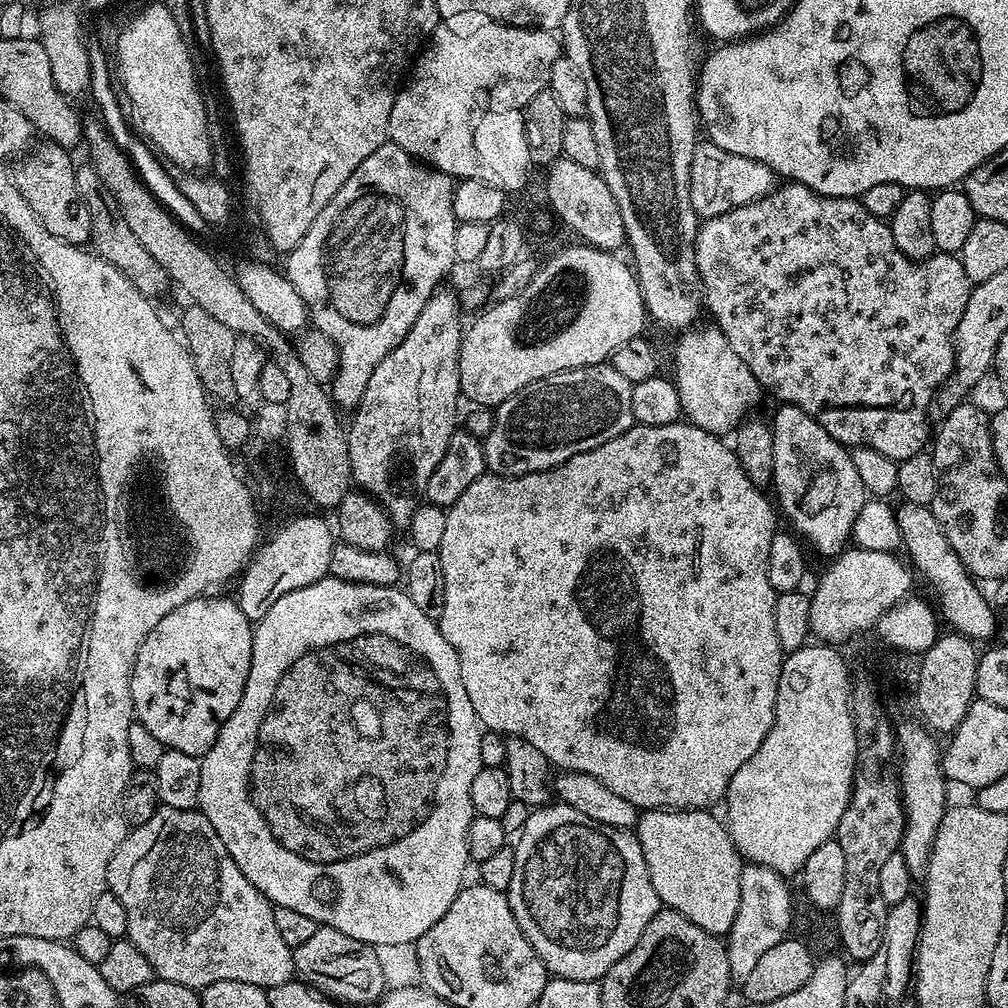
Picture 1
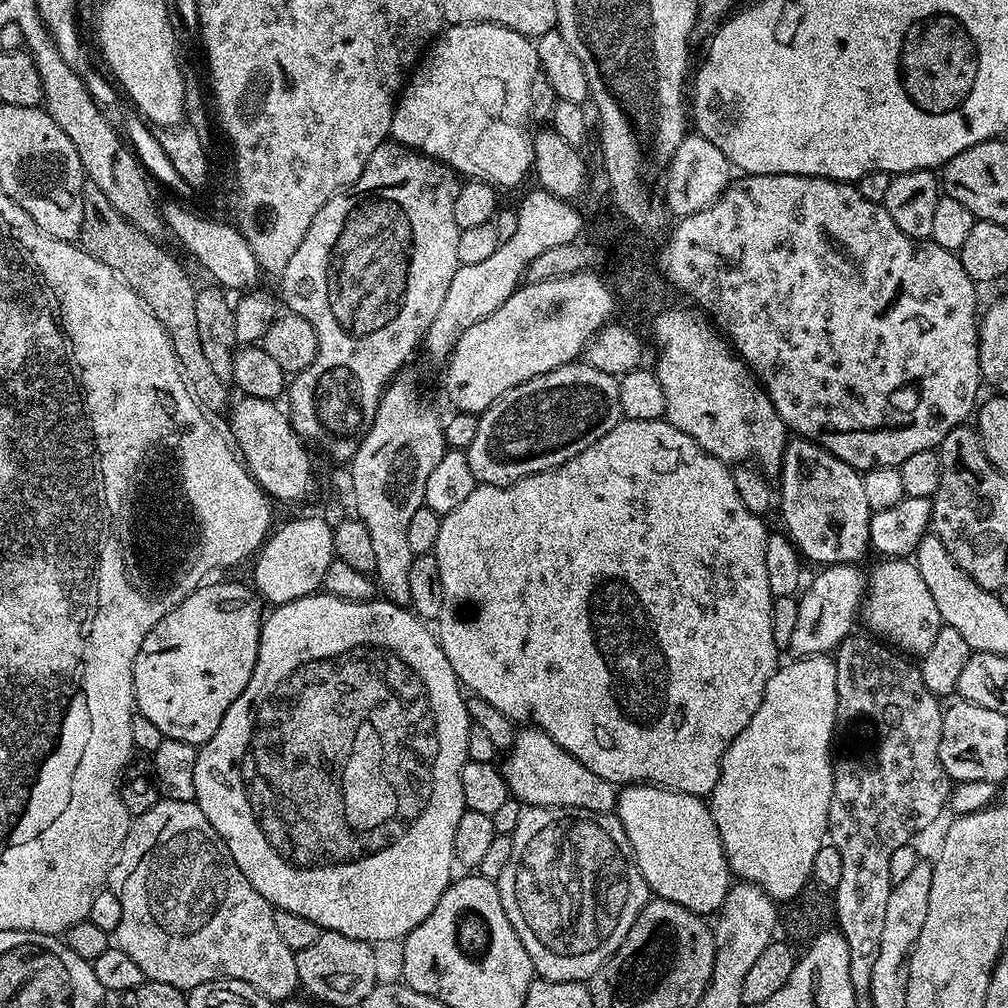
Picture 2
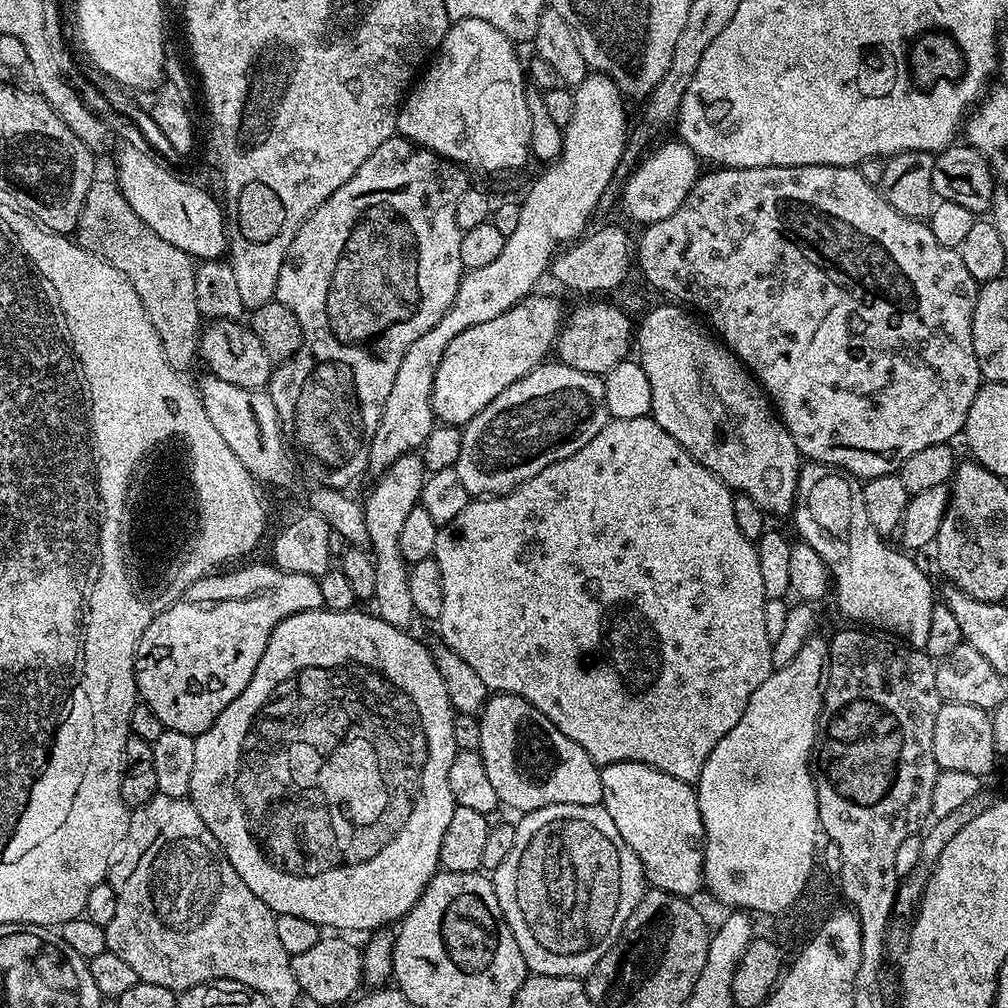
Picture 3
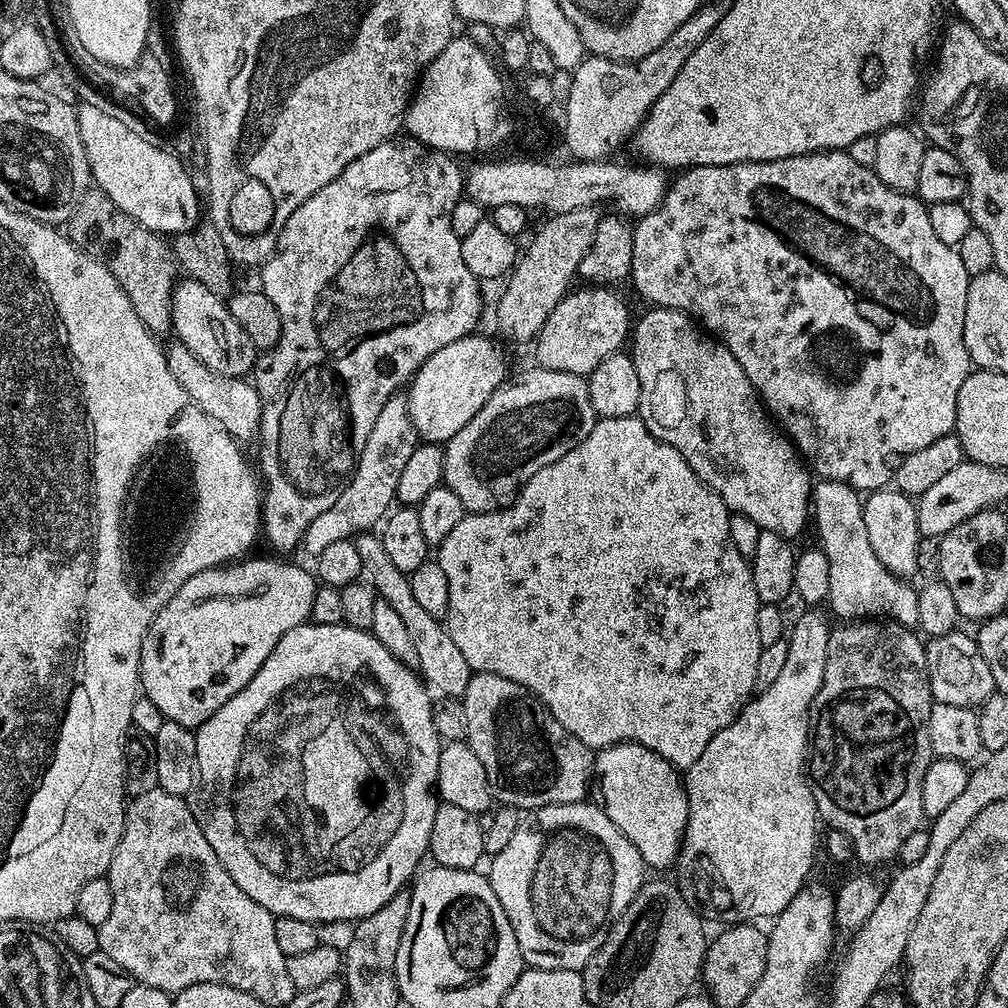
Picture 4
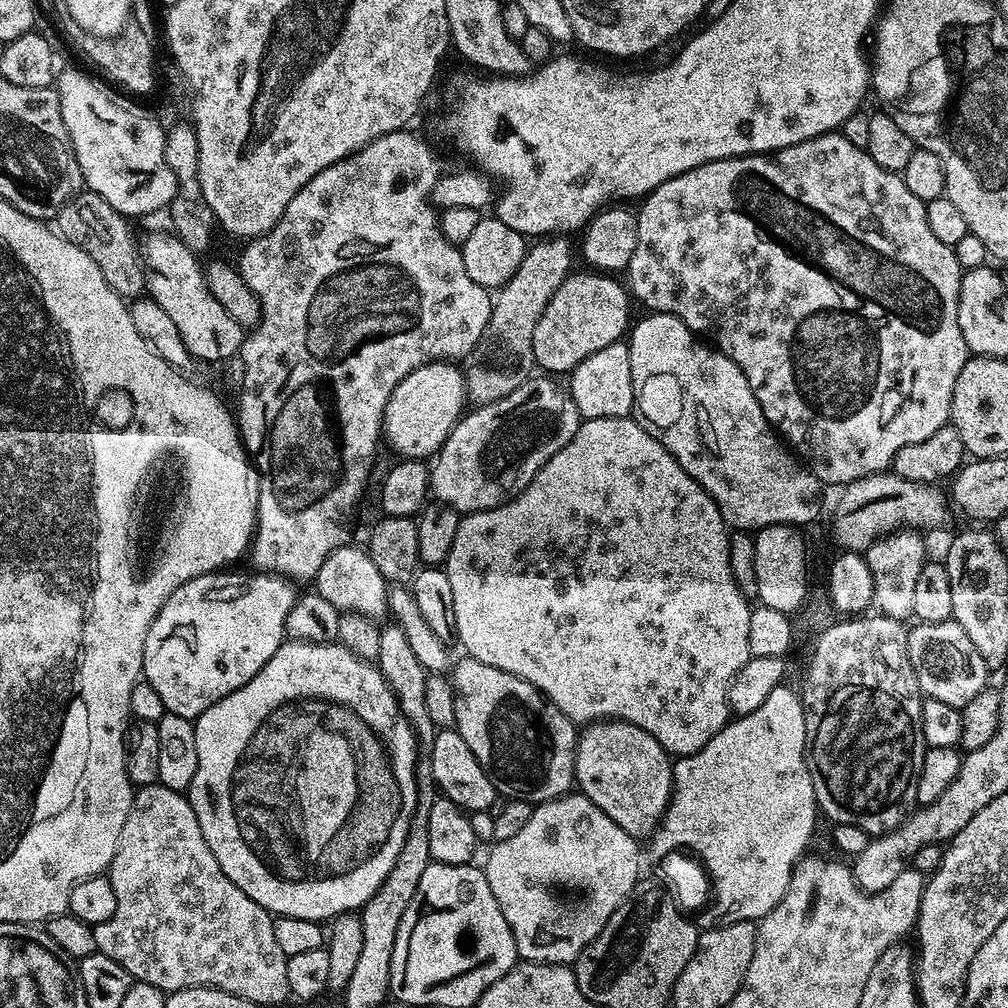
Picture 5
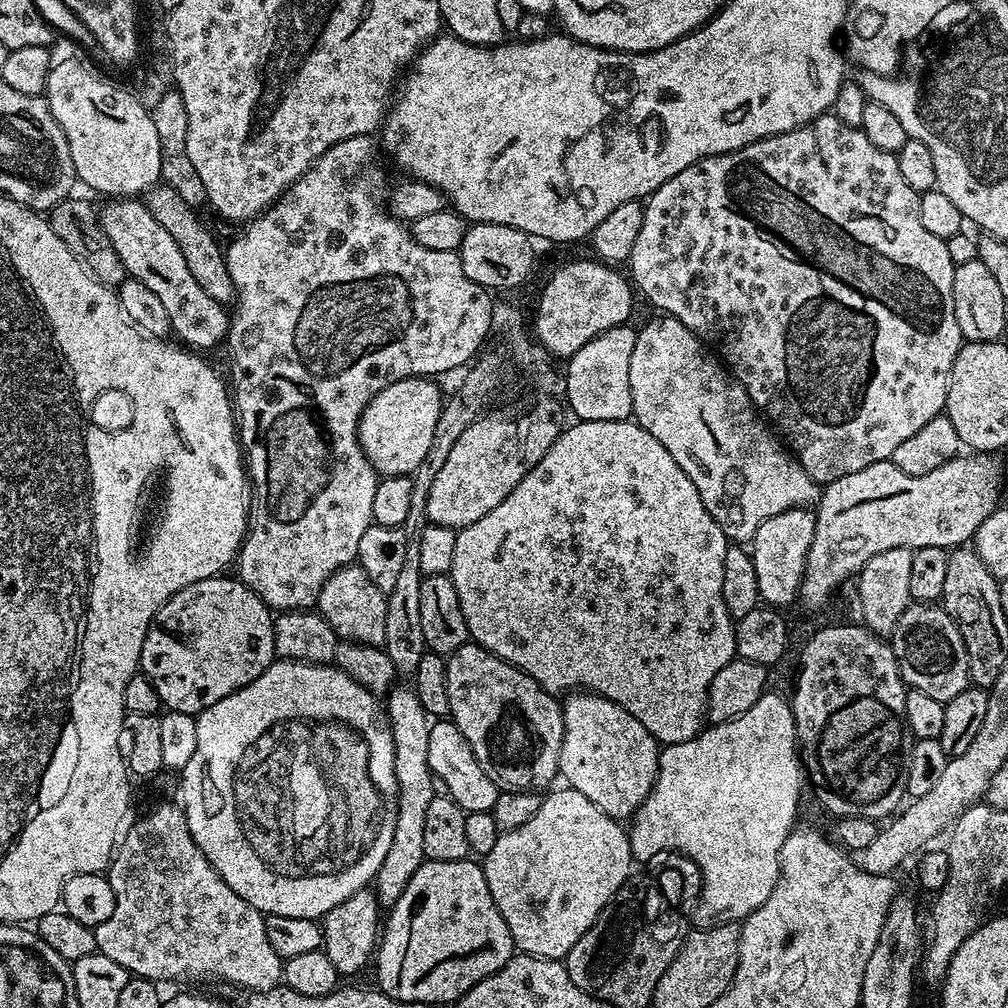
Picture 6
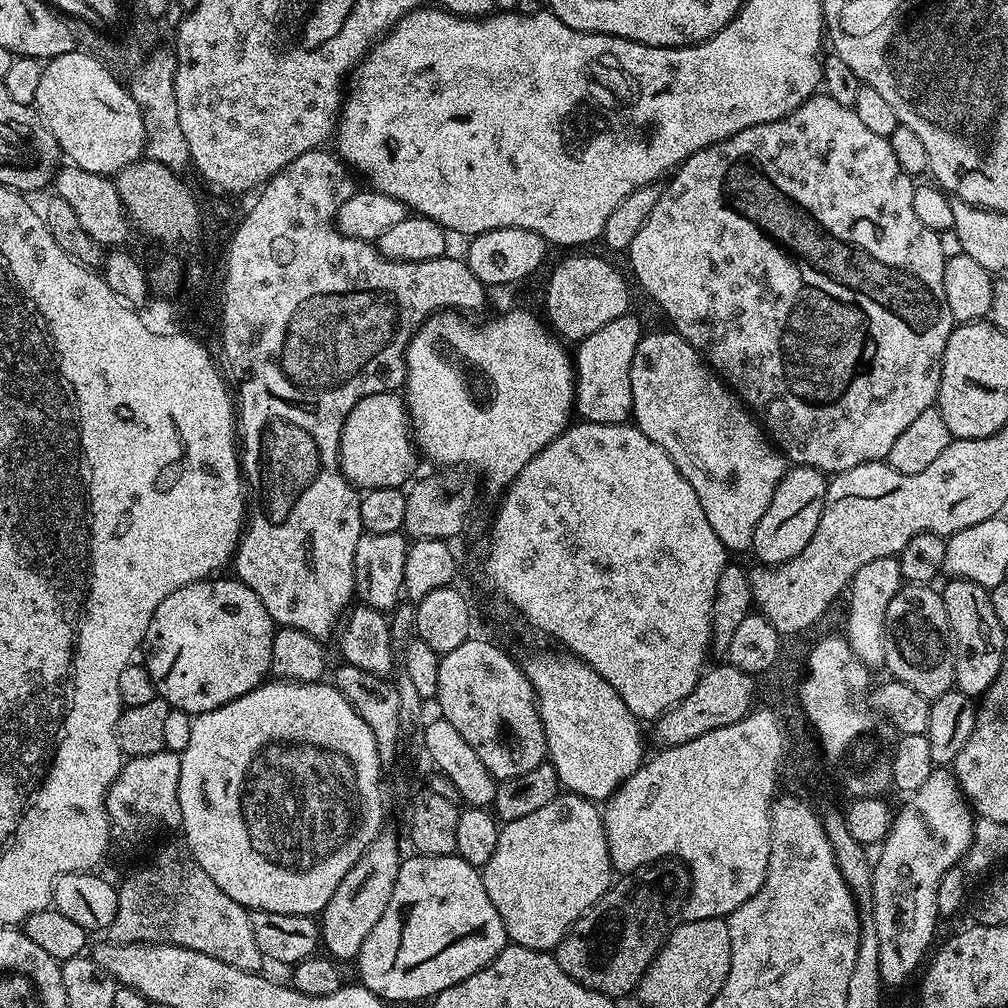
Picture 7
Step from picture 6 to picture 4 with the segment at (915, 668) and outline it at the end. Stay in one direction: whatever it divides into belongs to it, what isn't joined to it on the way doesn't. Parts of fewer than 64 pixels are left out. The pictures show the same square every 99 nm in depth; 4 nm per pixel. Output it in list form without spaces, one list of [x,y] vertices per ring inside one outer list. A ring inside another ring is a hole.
[[[957,630],[950,634],[933,636],[927,641],[924,653],[928,667],[928,681],[935,703],[976,708],[985,704],[996,692],[994,674],[990,674],[986,658],[982,658],[975,639],[969,633],[967,636],[963,630]]]

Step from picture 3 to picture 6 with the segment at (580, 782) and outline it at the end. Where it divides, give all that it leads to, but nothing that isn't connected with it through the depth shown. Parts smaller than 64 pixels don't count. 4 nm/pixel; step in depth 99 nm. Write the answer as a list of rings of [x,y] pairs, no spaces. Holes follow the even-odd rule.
[[[469,642],[458,646],[458,650],[454,650],[451,656],[447,657],[447,662],[446,690],[450,693],[450,719],[453,724],[458,726],[458,730],[462,730],[466,742],[470,742],[470,750],[474,750],[474,758],[478,758],[478,766],[482,766],[482,770],[486,770],[490,782],[494,782],[494,786],[499,788],[501,792],[540,792],[547,789],[549,787],[547,784],[552,779],[557,779],[560,771],[562,734],[564,733],[564,714],[561,701],[553,693],[547,692],[534,678],[530,678],[530,674],[526,674],[522,670],[518,670],[510,662],[498,658],[490,650],[483,648],[481,644]]]

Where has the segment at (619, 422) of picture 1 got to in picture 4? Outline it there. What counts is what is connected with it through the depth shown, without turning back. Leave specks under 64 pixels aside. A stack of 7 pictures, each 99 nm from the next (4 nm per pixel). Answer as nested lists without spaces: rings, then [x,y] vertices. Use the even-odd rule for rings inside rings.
[[[532,366],[517,380],[509,379],[450,438],[444,448],[443,487],[454,490],[465,513],[509,508],[524,484],[550,462],[574,450],[598,419],[585,377]]]

